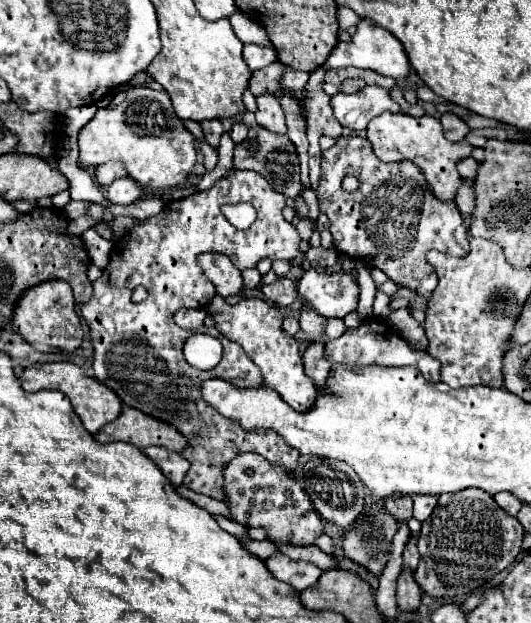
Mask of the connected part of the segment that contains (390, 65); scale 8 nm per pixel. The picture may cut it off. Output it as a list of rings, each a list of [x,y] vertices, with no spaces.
[[[362,18],[358,22],[358,30],[352,36],[352,42],[340,42],[330,58],[326,60],[324,68],[346,68],[346,66],[356,66],[356,68],[370,68],[382,76],[390,76],[394,80],[408,80],[410,78],[410,60],[406,56],[406,50],[402,50],[402,42],[394,38],[388,30],[380,28],[372,20]]]

